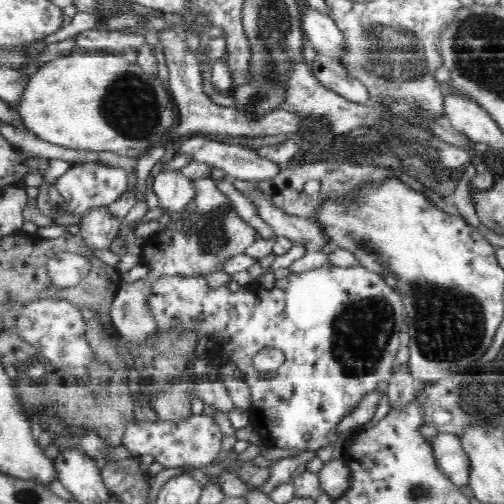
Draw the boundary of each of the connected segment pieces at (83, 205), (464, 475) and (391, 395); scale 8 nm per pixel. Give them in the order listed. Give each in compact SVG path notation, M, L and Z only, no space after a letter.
M96 162L76 163L64 176L56 179L54 185L64 199L67 212L80 217L82 214L86 214L90 208L108 207L112 202L116 202L126 190L134 190L136 172L132 168L124 170L124 168L114 168L114 166Z
M438 433L428 442L431 444L437 467L458 488L468 485L470 463L459 444L459 437L456 434Z
M406 363L393 368L388 382L387 395L391 408L406 408L412 400L416 400L417 381Z

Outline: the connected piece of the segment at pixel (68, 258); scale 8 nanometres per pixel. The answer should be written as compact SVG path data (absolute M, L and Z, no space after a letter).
M70 252L56 254L46 265L51 283L60 289L76 286L90 272L89 261Z

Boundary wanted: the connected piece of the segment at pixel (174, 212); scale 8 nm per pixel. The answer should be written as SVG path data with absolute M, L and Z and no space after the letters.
M181 170L161 171L154 178L153 188L159 198L159 205L166 208L164 214L168 214L175 220L196 195L194 182L183 176Z

